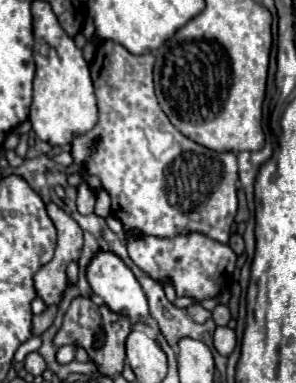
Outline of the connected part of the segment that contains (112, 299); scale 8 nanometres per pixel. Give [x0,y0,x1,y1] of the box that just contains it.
[88,251,148,319]

